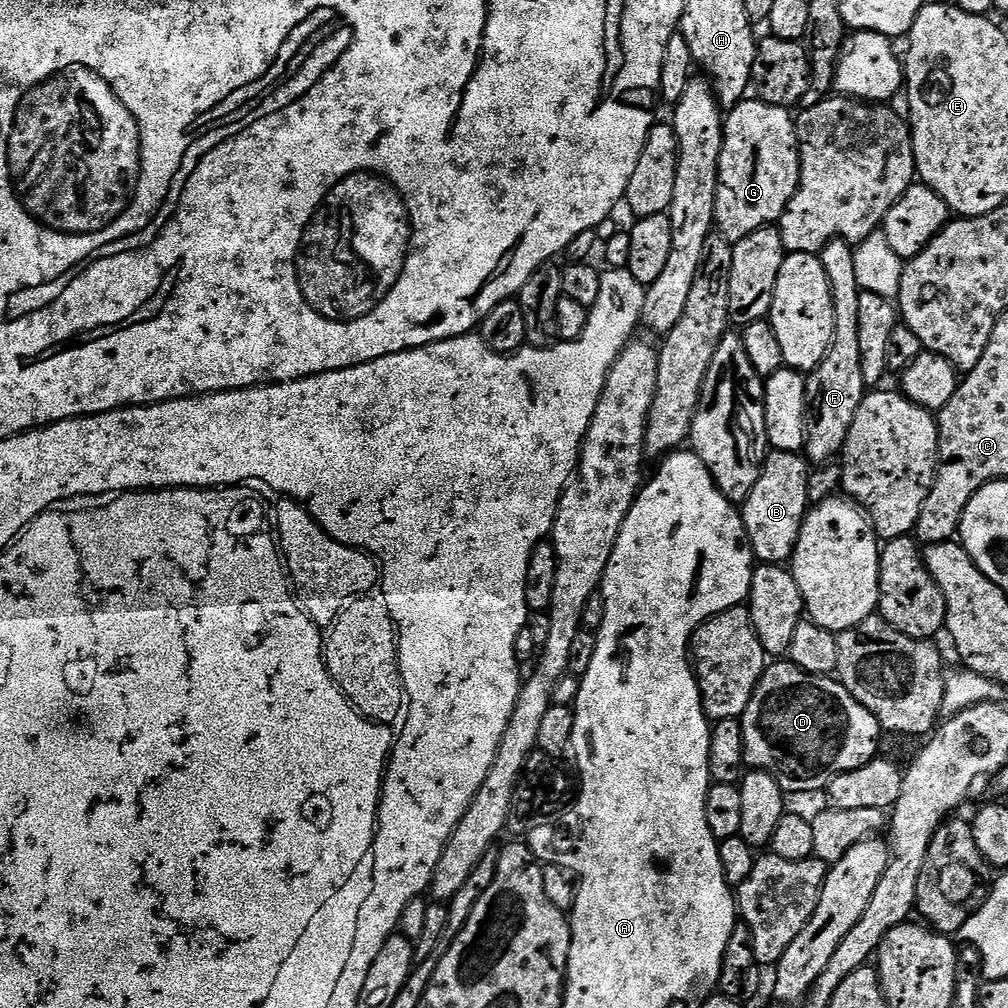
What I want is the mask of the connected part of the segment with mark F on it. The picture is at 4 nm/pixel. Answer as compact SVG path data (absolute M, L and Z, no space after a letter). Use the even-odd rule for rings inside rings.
M831 240L818 253L822 270L830 282L834 302L834 338L826 358L807 377L808 382L808 438L806 456L813 465L821 466L835 461L844 451L846 434L858 414L858 406L866 395L862 378L862 350L858 350L858 273L854 267L855 247L846 240Z

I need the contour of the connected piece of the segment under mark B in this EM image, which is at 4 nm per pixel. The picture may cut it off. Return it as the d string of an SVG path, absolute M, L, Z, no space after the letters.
M772 450L764 459L762 474L758 482L754 482L754 490L750 490L742 505L744 534L752 546L753 557L760 564L783 565L791 561L804 525L804 517L810 511L807 500L809 473L809 461L794 452Z

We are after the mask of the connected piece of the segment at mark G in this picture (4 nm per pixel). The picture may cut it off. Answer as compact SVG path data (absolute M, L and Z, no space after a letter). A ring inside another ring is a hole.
M745 98L727 113L724 141L718 166L715 227L719 235L733 242L754 234L754 230L775 225L800 185L800 143L796 137L796 120L787 108L779 108L759 98Z

